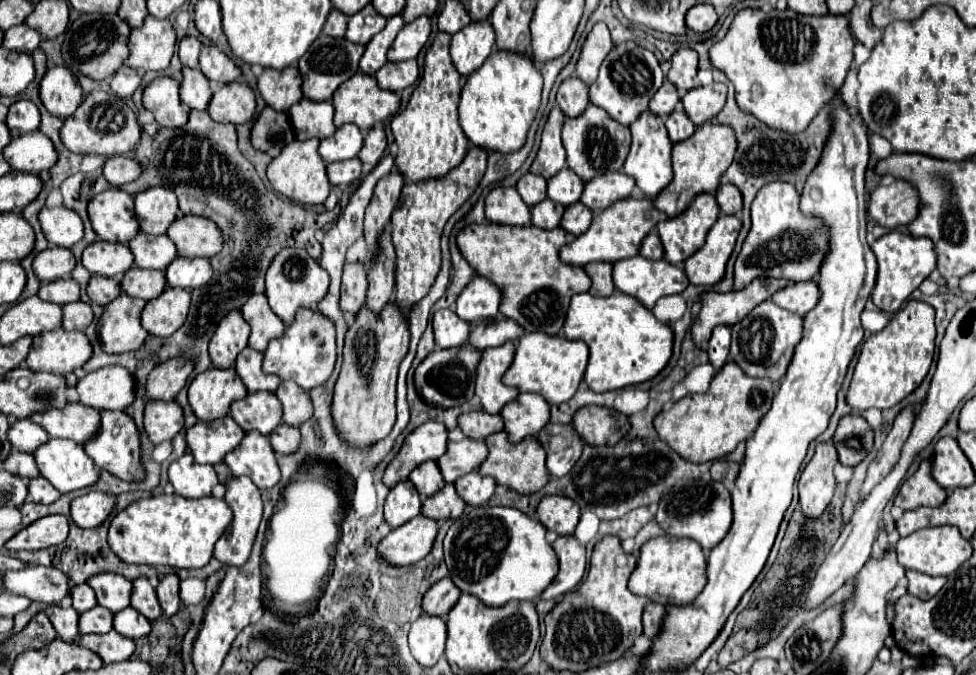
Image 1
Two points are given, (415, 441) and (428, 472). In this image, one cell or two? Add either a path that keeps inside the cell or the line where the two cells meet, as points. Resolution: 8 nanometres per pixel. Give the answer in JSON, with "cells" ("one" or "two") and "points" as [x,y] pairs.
{"cells":"two","points":[[409,479],[410,472],[412,472],[412,470],[414,470],[414,468],[416,468],[416,466],[419,466],[422,462],[428,460],[436,461]]}

